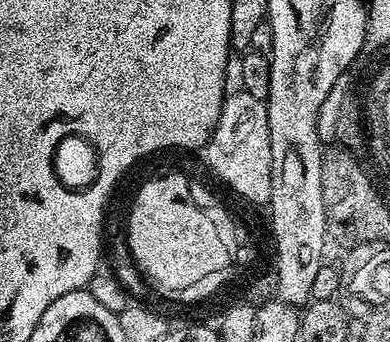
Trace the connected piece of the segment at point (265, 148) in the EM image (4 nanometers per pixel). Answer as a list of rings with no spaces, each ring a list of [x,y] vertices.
[[[244,88],[239,89],[236,96],[229,95],[221,120],[206,144],[210,148],[210,162],[207,167],[211,171],[215,170],[220,181],[254,204],[264,206],[269,203],[274,161],[266,106],[259,99],[252,97]]]

